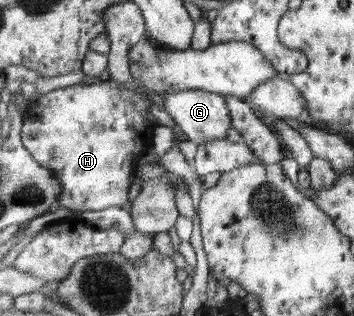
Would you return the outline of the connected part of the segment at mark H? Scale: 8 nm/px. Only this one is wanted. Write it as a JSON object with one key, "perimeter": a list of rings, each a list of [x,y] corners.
{"perimeter":[[[232,41],[212,44],[208,49],[199,51],[194,48],[176,51],[159,47],[158,65],[144,65],[144,72],[133,78],[133,88],[120,81],[108,79],[86,80],[75,86],[60,88],[40,97],[26,110],[21,138],[25,148],[42,166],[54,171],[62,182],[60,206],[72,212],[101,211],[112,206],[125,207],[130,198],[130,186],[134,180],[138,158],[152,147],[156,125],[151,120],[150,106],[155,99],[164,98],[167,93],[186,90],[202,90],[223,95],[247,98],[260,84],[278,76],[274,64],[250,42]]]}

